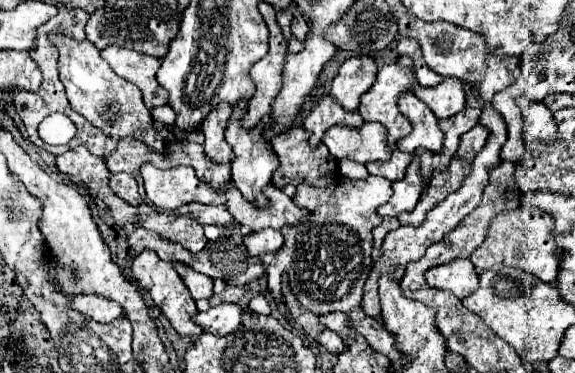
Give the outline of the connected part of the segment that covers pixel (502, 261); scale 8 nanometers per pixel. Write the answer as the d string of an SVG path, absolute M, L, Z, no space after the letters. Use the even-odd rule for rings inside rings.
M517 208L511 212L501 212L493 218L493 222L489 224L487 238L469 256L469 260L473 262L473 266L481 270L491 270L491 268L499 270L501 266L521 268L533 274L537 280L551 284L557 278L557 266L559 266L557 246L551 238L551 226L553 226L553 218L537 208L529 208L529 210Z

